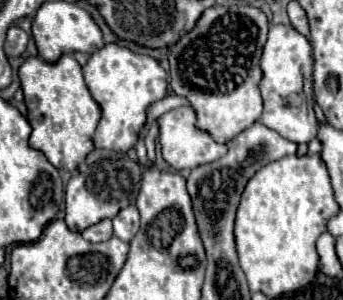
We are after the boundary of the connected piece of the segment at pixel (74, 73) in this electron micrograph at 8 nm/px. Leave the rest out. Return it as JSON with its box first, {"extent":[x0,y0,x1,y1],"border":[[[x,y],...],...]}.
{"extent":[19,55,101,171],"border":[[[63,55],[55,65],[49,65],[41,61],[39,57],[27,59],[21,69],[19,69],[19,79],[21,87],[25,93],[25,105],[27,105],[27,119],[33,127],[33,133],[29,137],[31,147],[39,149],[45,153],[45,157],[63,171],[77,171],[77,167],[85,161],[85,157],[93,151],[93,133],[97,129],[97,123],[101,119],[101,107],[97,101],[91,97],[85,81],[83,81],[83,71],[81,65],[73,59],[73,55]]]}

